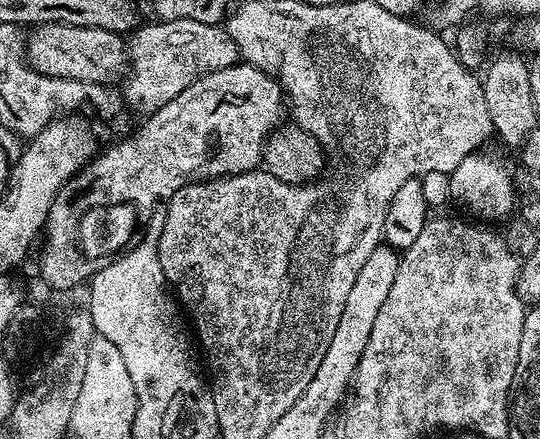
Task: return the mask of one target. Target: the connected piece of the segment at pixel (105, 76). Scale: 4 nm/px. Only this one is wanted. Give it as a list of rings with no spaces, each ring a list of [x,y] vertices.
[[[59,23],[37,24],[24,43],[27,63],[37,72],[57,79],[80,80],[82,82],[105,83],[104,81],[121,76],[128,65],[128,45],[117,31],[91,28],[90,26],[60,25]]]

